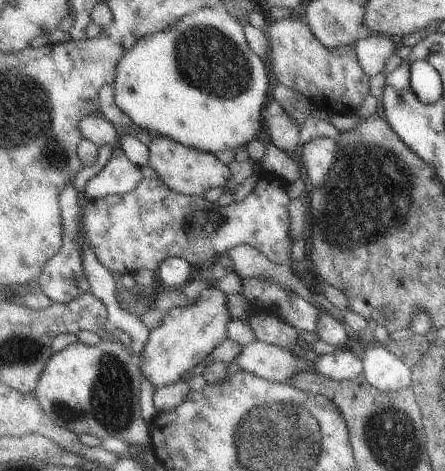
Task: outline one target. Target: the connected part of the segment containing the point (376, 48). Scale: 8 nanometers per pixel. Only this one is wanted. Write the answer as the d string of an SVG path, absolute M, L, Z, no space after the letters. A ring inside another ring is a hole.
M372 33L354 44L355 51L364 72L368 76L383 71L386 62L397 50L399 43L387 34Z

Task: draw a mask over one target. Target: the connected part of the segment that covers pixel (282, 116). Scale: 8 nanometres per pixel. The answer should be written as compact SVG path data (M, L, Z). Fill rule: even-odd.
M272 101L267 106L264 112L264 132L268 132L268 139L279 149L292 152L299 144L300 129L281 102Z

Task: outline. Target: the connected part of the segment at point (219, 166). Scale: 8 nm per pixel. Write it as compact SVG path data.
M164 135L152 138L148 165L170 190L190 196L202 196L212 188L224 186L232 176L228 165L224 165L215 154L184 146Z

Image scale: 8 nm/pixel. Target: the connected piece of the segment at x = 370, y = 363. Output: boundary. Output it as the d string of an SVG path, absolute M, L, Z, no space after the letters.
M372 343L360 350L364 376L383 393L397 393L412 386L412 371L384 343Z

